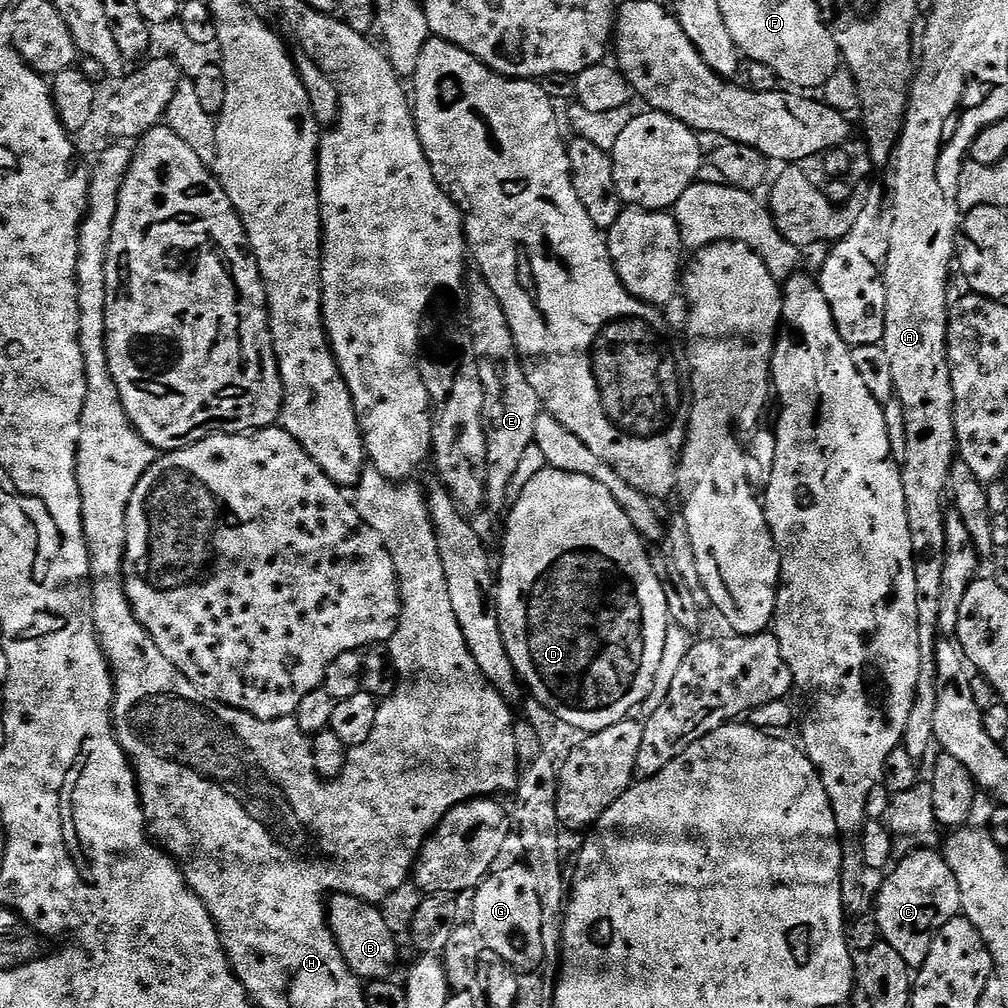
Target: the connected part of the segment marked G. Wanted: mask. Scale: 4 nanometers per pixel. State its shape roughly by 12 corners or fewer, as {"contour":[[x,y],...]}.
{"contour":[[523,863],[475,889],[470,924],[497,961],[543,962],[542,907]]}

